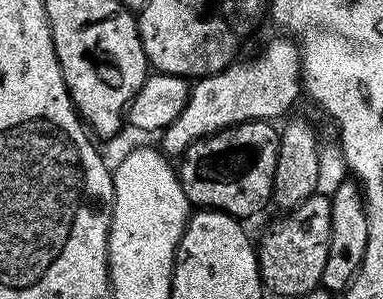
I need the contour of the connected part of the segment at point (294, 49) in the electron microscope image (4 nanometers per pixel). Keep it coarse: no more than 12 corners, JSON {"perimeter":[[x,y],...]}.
{"perimeter":[[271,40],[192,84],[160,136],[180,157],[236,123],[277,121],[302,98],[300,46]]}

